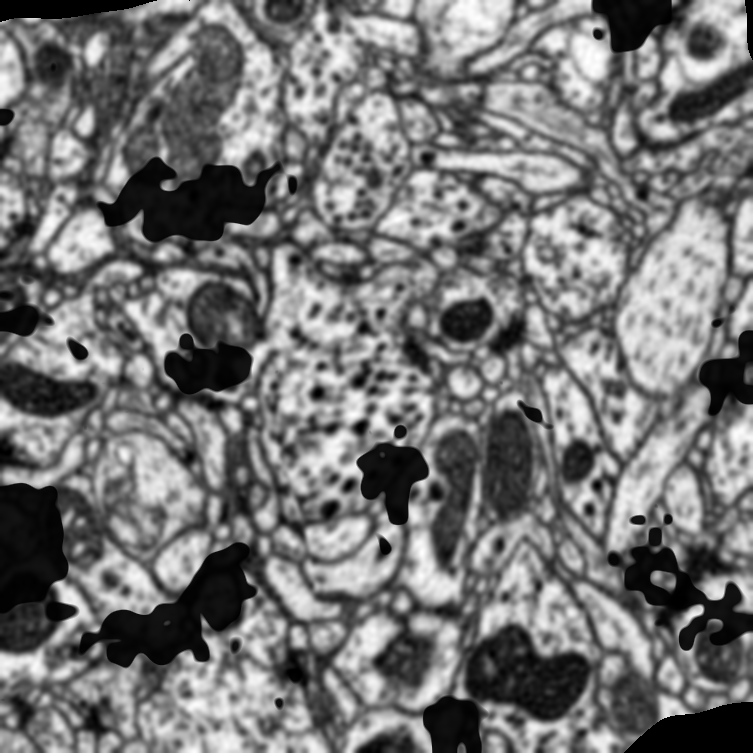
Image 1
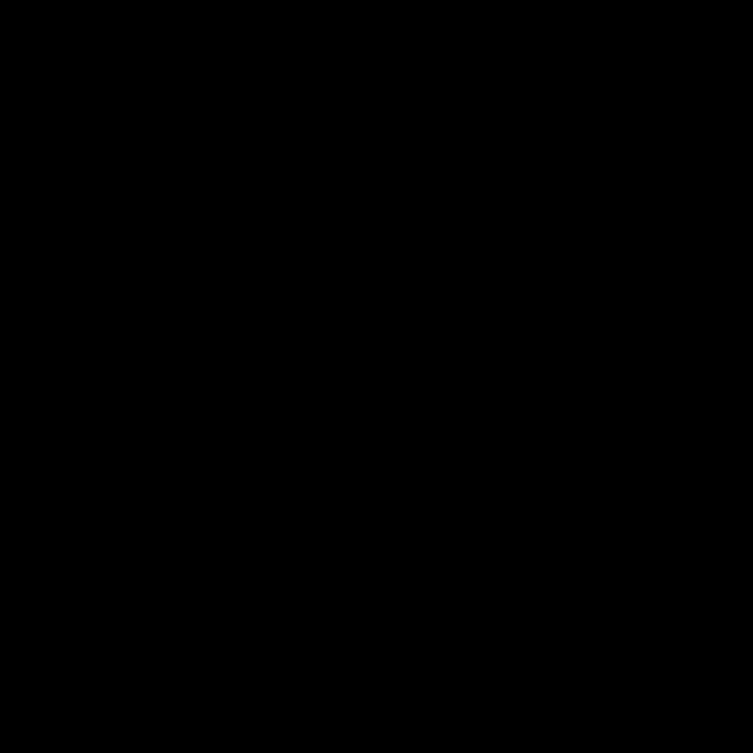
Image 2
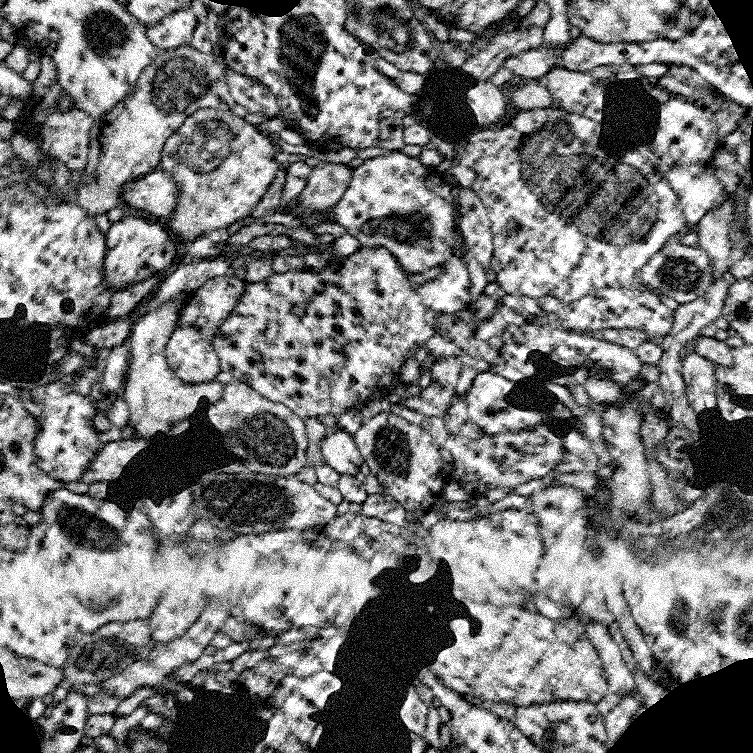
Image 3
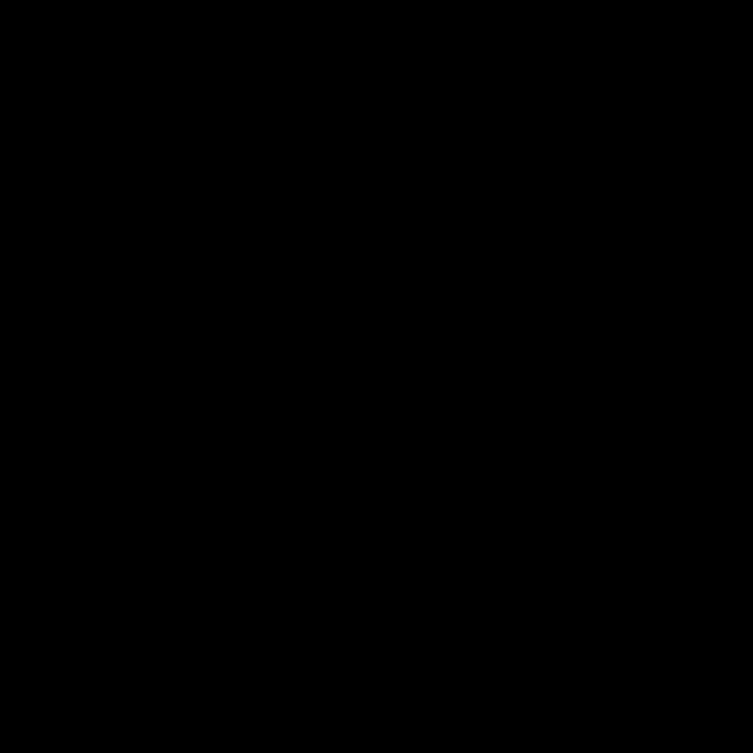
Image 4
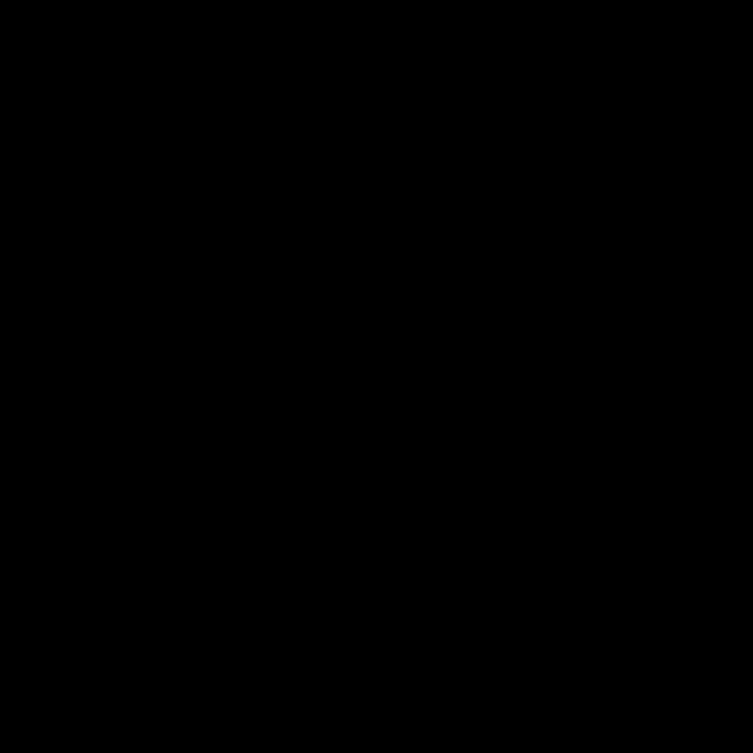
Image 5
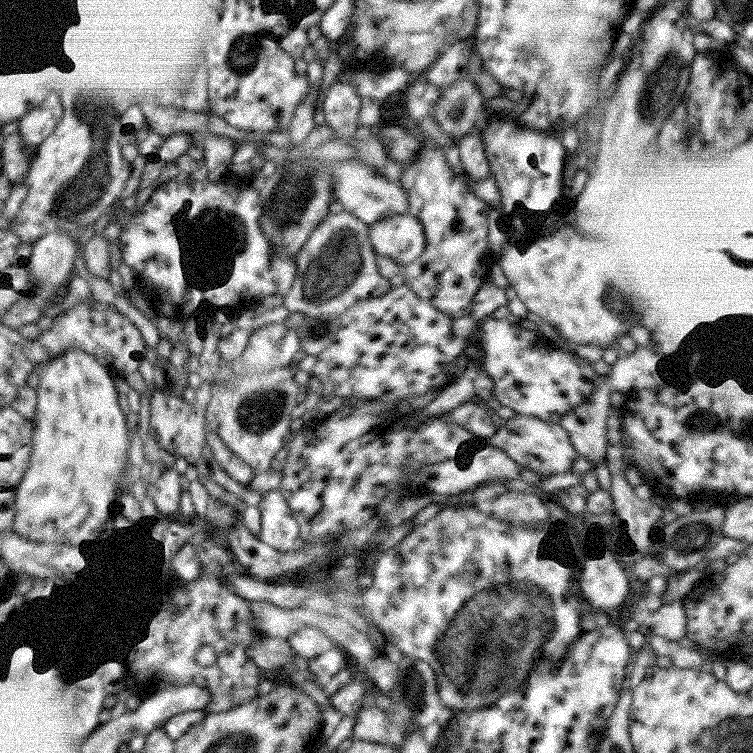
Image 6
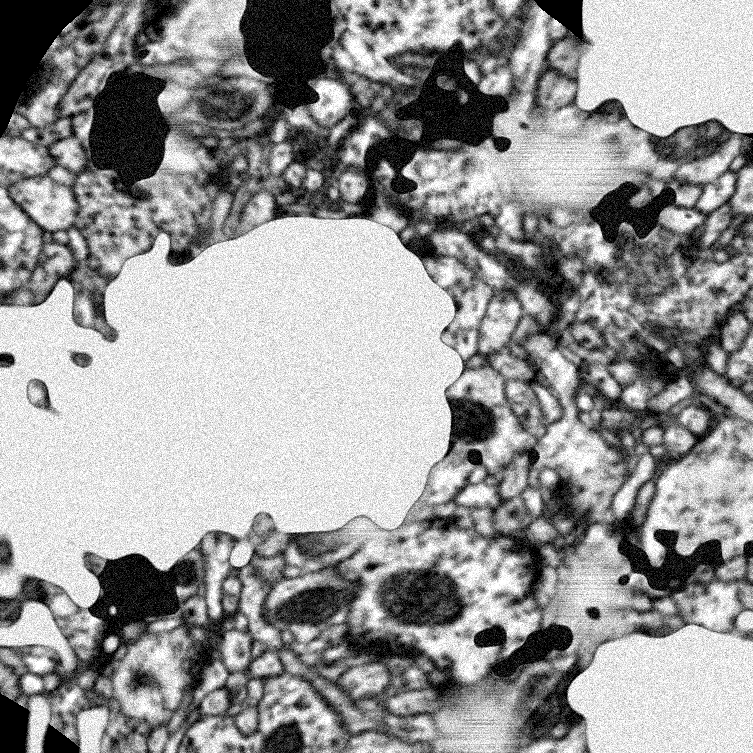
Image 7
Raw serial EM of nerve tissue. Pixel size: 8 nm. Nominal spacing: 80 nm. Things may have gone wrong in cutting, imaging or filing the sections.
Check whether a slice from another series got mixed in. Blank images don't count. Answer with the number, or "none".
none

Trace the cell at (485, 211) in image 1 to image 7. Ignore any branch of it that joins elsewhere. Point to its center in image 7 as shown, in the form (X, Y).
(503, 311)

